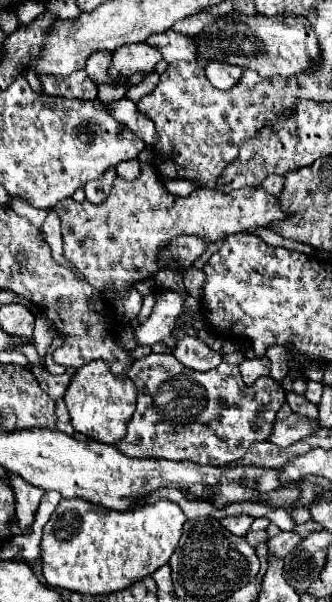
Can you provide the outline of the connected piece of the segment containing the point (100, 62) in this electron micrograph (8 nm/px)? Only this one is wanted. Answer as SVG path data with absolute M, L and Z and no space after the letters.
M97 51L97 53L93 53L93 55L89 57L85 71L89 73L89 77L91 77L97 85L109 84L115 85L115 87L127 85L127 81L129 81L127 77L123 77L123 75L117 77L117 79L111 77L111 73L109 73L111 59L113 59L113 53L109 53L109 51Z

